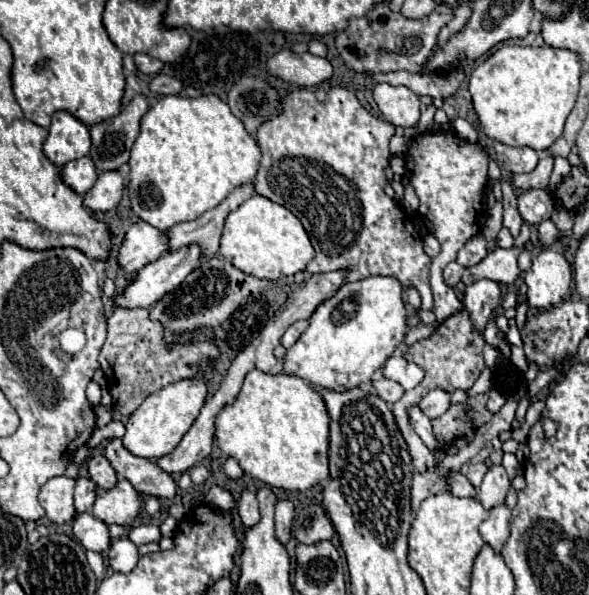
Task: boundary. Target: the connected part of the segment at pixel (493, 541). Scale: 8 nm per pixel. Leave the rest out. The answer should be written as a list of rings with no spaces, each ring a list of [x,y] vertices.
[[[498,505],[494,509],[490,509],[488,519],[480,525],[480,535],[482,539],[494,549],[494,551],[502,551],[504,543],[510,537],[510,521],[512,521],[512,513],[506,505]]]

